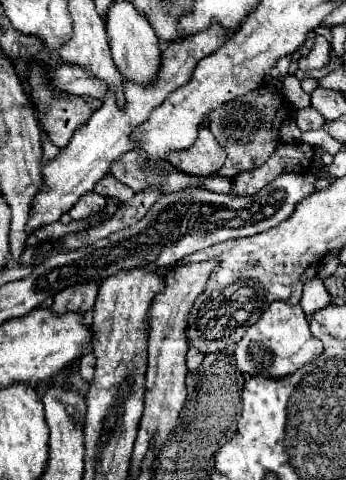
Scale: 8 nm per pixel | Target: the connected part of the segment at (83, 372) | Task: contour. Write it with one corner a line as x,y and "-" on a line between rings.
88,352
88,354
84,354
82,356
82,360
80,360
80,376
84,378
84,380
92,380
92,376
94,376
94,362
96,362
96,358
94,358
94,354
92,352

